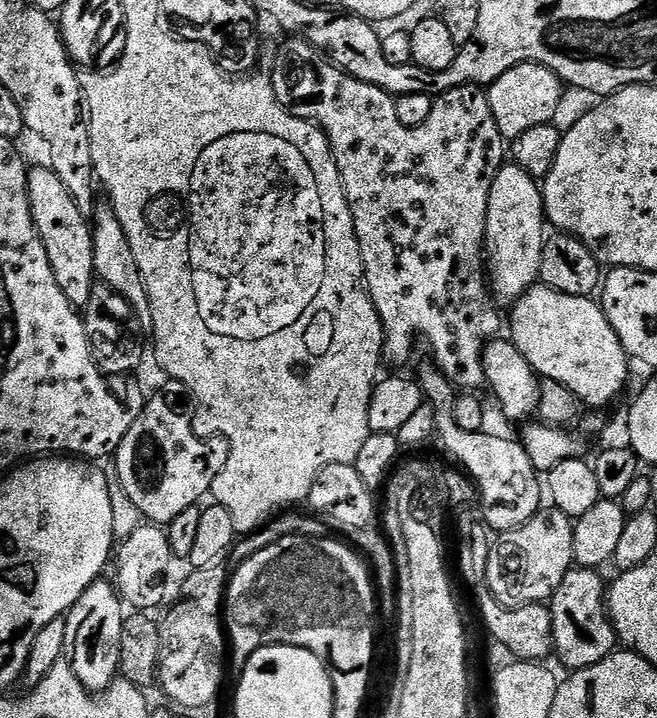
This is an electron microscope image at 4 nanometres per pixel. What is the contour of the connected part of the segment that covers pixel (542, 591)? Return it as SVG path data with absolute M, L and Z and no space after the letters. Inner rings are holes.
M551 506L541 507L520 528L495 537L484 565L484 578L492 597L504 608L551 601L562 578L574 566L573 517Z

